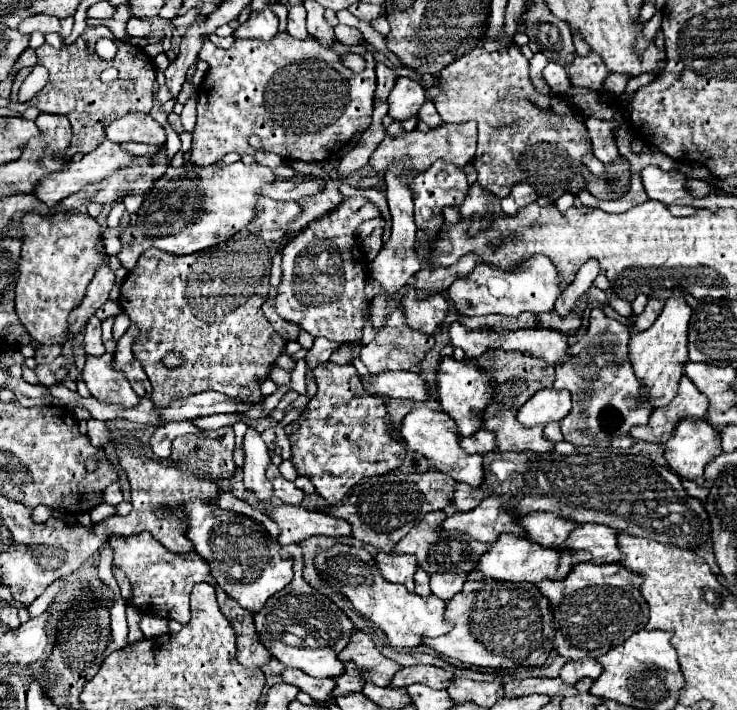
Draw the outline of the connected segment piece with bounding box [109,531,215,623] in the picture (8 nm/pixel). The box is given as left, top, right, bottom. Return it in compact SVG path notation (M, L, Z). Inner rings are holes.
M149 531L131 535L131 537L111 537L109 547L113 549L113 569L119 569L127 575L127 579L131 583L129 603L133 603L141 615L153 615L153 617L175 619L179 623L189 623L189 617L191 617L189 615L189 593L191 593L193 585L201 583L201 581L207 581L207 583L215 581L209 573L207 563L197 553L191 551L191 553L181 555L181 553L169 551L165 545L161 545L157 539L153 539L153 535Z

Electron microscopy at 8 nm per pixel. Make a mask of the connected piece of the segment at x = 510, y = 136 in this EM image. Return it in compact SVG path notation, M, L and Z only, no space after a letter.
M517 45L503 49L503 53L487 53L475 47L471 55L455 59L439 75L439 85L443 93L433 99L439 115L447 123L464 123L475 119L479 123L479 145L473 165L479 173L477 181L487 187L497 197L507 197L517 183L529 183L535 187L539 197L551 201L559 199L563 193L579 195L585 189L583 177L583 157L591 151L591 139L585 129L583 117L561 97L551 93L539 93L529 77L529 61L519 51Z

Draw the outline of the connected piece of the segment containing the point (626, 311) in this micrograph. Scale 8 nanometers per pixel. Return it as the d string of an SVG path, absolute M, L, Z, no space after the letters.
M607 293L607 297L609 297L611 307L613 307L619 315L625 315L625 317L631 317L631 315L633 315L633 307L631 307L631 303L625 303L625 301L619 299L615 293Z

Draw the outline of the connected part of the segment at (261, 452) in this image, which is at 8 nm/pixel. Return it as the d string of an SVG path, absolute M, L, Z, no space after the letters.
M247 427L247 433L243 437L243 451L245 451L245 465L243 465L243 473L245 473L245 487L253 489L259 497L259 501L269 501L269 497L273 495L273 485L269 483L265 471L267 465L271 463L271 455L269 449L265 445L265 441L261 439L259 431L255 427Z

